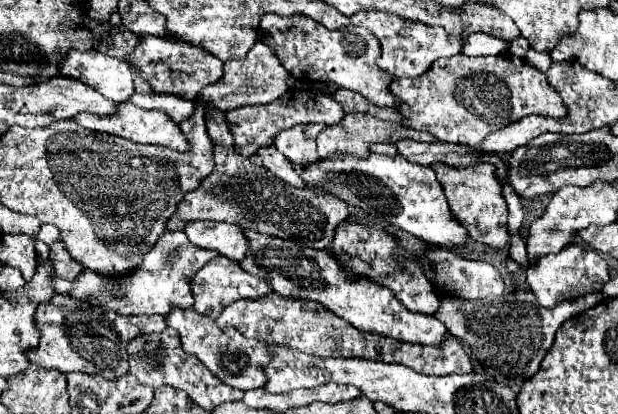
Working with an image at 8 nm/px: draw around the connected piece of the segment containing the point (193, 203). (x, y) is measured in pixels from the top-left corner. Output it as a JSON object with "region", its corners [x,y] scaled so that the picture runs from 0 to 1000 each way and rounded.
{"region":[[[340,263],[340,273],[333,273],[333,307],[337,331],[346,350],[346,408],[320,457],[307,461],[291,486],[269,553],[294,558],[304,534],[362,534],[379,539],[392,553],[466,577],[505,601],[534,597],[547,534],[560,529],[566,514],[563,495],[553,481],[528,466],[521,452],[482,457],[463,447],[456,432],[424,408],[421,384],[388,374],[379,355],[372,316],[366,312],[366,287],[359,268]]]}

